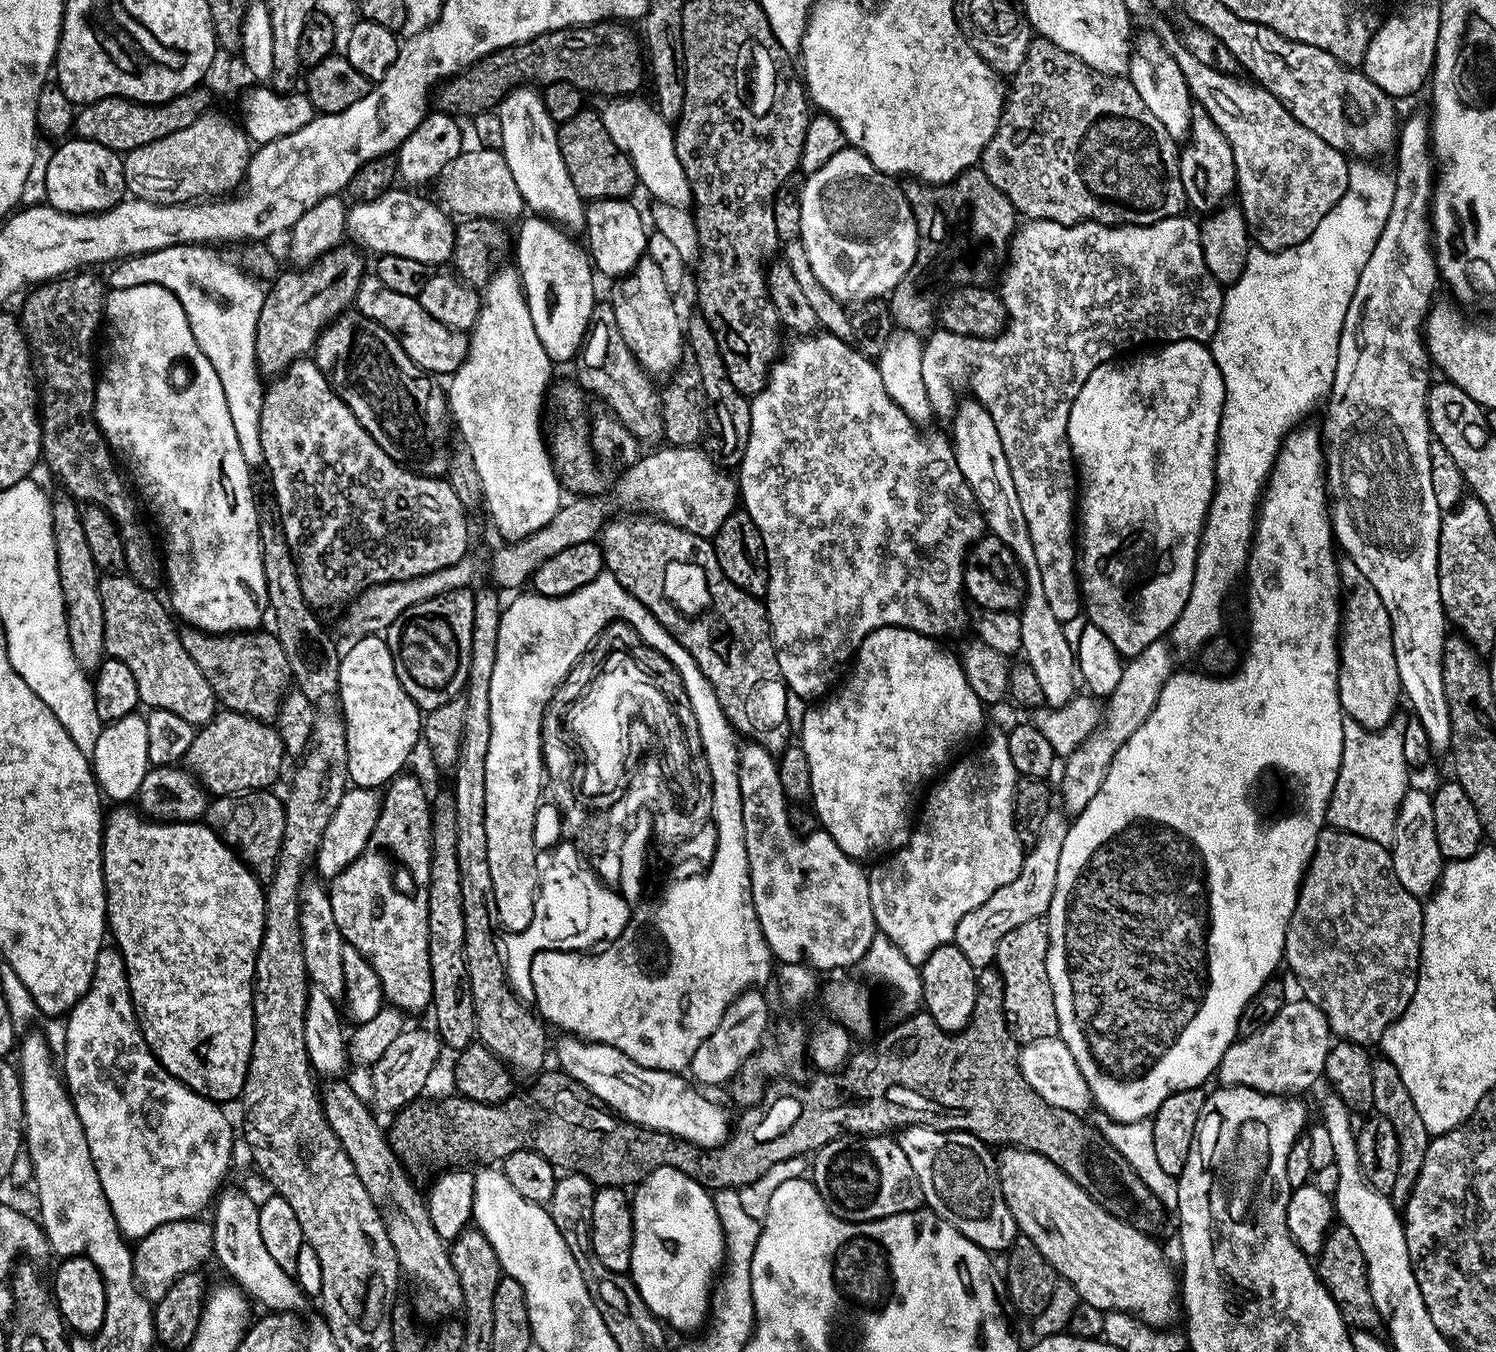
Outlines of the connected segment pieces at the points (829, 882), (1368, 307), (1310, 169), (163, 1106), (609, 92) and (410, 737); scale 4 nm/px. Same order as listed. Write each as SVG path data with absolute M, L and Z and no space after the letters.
M744 742L739 745L734 761L738 766L738 790L742 802L744 845L750 870L750 886L756 917L762 934L777 961L807 961L813 969L848 968L859 965L878 935L874 906L870 906L868 872L829 838L823 830L801 834L788 821L789 801L782 790L776 769L777 757L762 745Z
M1416 112L1408 121L1403 121L1402 127L1398 132L1398 143L1394 148L1394 157L1396 156L1396 168L1394 167L1394 179L1396 181L1396 189L1394 190L1394 206L1390 206L1390 218L1386 218L1386 226L1382 226L1382 234L1378 238L1378 242L1374 246L1374 254L1370 254L1366 266L1362 266L1362 278L1358 278L1358 286L1354 290L1354 298L1350 298L1350 310L1346 310L1346 322L1342 322L1342 334L1338 342L1338 366L1334 370L1334 382L1332 383L1332 390L1326 397L1326 405L1328 404L1328 417L1325 418L1324 424L1322 423L1322 440L1326 445L1324 448L1324 467L1326 469L1326 491L1330 501L1330 519L1332 521L1332 534L1335 543L1338 545L1339 551L1343 553L1347 559L1354 562L1354 566L1358 566L1358 570L1362 570L1362 574L1366 574L1366 582L1370 582L1370 586L1374 586L1374 590L1378 590L1378 598L1382 598L1382 606L1386 606L1386 614L1390 614L1390 622L1392 623L1392 637L1394 638L1394 662L1398 662L1398 678L1400 679L1400 691L1412 703L1414 711L1414 718L1418 722L1422 722L1422 726L1426 730L1426 734L1430 738L1433 749L1437 753L1449 751L1452 742L1452 731L1450 730L1450 710L1446 706L1446 690L1442 686L1442 658L1444 657L1444 642L1446 639L1446 617L1444 614L1444 607L1442 606L1442 598L1438 590L1438 542L1440 541L1440 522L1442 513L1438 502L1434 498L1434 485L1430 483L1430 446L1433 441L1433 434L1431 428L1428 427L1428 389L1430 387L1430 379L1428 380L1428 368L1430 369L1430 357L1422 331L1422 325L1427 317L1428 309L1433 303L1432 291L1436 288L1436 280L1438 284L1438 269L1436 266L1436 253L1434 251L1434 237L1432 235L1432 226L1430 223L1430 201L1432 198L1432 189L1434 187L1434 168L1432 172L1432 160L1434 161L1433 153L1430 151L1430 120L1427 115L1424 116L1420 112Z
M1156 19L1160 20L1150 24L1151 31L1166 46L1174 62L1178 62L1193 101L1210 114L1230 142L1236 167L1236 192L1240 196L1238 206L1248 223L1251 243L1268 252L1298 246L1342 198L1348 181L1349 161L1345 153L1322 142L1314 130L1306 130L1274 94L1252 82L1243 84L1235 80L1235 75L1206 66L1206 62L1198 62L1186 50L1178 32L1164 21L1167 19Z
M105 946L100 949L98 962L94 966L94 978L90 982L88 992L74 1005L72 1011L66 1016L66 1046L62 1055L62 1078L66 1083L68 1095L71 1096L73 1106L76 1107L78 1118L85 1128L86 1140L89 1142L90 1155L93 1158L94 1169L97 1170L98 1180L102 1186L102 1192L106 1196L113 1218L120 1228L123 1237L132 1242L139 1242L144 1236L150 1234L156 1227L175 1220L191 1220L201 1215L203 1208L213 1203L217 1195L220 1182L228 1172L232 1164L232 1124L228 1116L223 1112L221 1105L214 1100L207 1100L200 1096L192 1088L188 1088L178 1078L174 1078L160 1064L160 1059L152 1053L151 1048L144 1041L144 1033L141 1032L136 1019L136 1010L132 1006L132 995L128 989L128 971L124 965L124 956L119 947Z
M624 22L582 24L574 28L547 32L541 36L535 36L532 40L527 40L525 44L515 44L513 48L491 52L486 58L471 64L464 72L459 72L458 75L439 85L439 111L448 112L457 118L471 118L480 112L490 112L500 105L515 88L527 85L529 82L536 86L543 86L550 82L574 82L574 86L578 86L581 92L585 94L597 92L600 98L631 97L640 92L640 82L643 76L645 79L646 68L642 63L641 41L637 33L635 36L628 28L631 27Z
M383 635L362 636L351 641L352 644L341 655L338 670L339 711L344 718L346 730L346 750L348 751L348 778L357 788L383 789L389 782L405 771L404 763L412 756L412 751L422 740L422 710L406 694L398 674L394 670L394 658Z

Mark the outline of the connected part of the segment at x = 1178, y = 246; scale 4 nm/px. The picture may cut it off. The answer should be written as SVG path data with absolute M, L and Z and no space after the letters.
M1181 214L1181 215L1178 215L1178 216L1171 216L1171 217L1170 217L1170 218L1166 218L1166 219L1165 219L1165 220L1159 220L1159 221L1158 221L1158 222L1154 222L1154 223L1153 223L1153 224L1098 224L1098 223L1096 223L1096 221L1094 221L1094 220L1086 220L1086 221L1084 221L1084 223L1082 223L1082 224L1059 224L1059 223L1058 223L1058 222L1050 222L1050 221L1049 221L1049 220L1028 220L1028 221L1027 221L1027 222L1024 222L1024 223L1021 223L1021 224L1020 224L1020 225L1019 225L1019 227L1017 227L1017 229L1016 229L1016 234L1015 234L1015 236L1013 236L1013 238L1012 238L1012 242L1011 242L1011 244L1009 244L1009 245L1008 245L1008 250L1007 250L1007 253L1006 253L1006 267L1005 267L1005 268L1004 268L1004 269L1003 269L1003 272L1004 272L1004 271L1005 271L1005 272L1004 272L1004 277L1002 277L1002 276L1003 276L1003 272L1002 272L1002 275L1001 275L1001 276L1000 276L1000 277L999 277L999 280L1000 280L1000 279L1001 279L1001 280L1000 280L1000 288L999 288L999 287L998 287L998 295L999 295L999 298L1000 298L1000 300L1001 300L1001 302L1003 302L1003 303L1004 303L1004 304L1005 304L1005 310L1006 310L1006 311L1007 311L1007 312L1008 312L1008 318L1007 318L1007 327L1006 327L1006 328L1005 328L1005 329L1004 329L1004 331L1003 331L1003 332L1001 332L1001 334L1000 334L1000 335L998 335L998 336L995 336L995 337L993 337L993 338L992 338L992 339L988 339L988 338L986 338L986 337L974 337L974 336L963 336L963 335L962 335L962 334L956 334L956 333L952 333L952 332L948 332L948 331L945 331L945 330L937 330L937 331L938 331L938 332L936 332L936 333L934 333L934 334L933 334L933 336L932 336L932 337L930 337L930 338L929 338L929 340L928 340L928 338L927 338L927 339L925 339L925 340L924 340L924 341L923 341L923 347L924 347L924 353L923 353L923 354L922 354L922 377L923 377L923 385L924 385L924 387L925 387L925 388L926 388L926 394L927 394L927 395L928 395L928 396L929 396L929 404L930 404L930 406L931 406L931 407L932 407L932 411L933 411L933 413L935 413L935 415L936 415L936 416L937 416L937 417L939 417L939 416L944 416L944 415L945 415L945 416L944 416L944 417L947 417L947 416L948 416L948 415L949 415L949 412L950 412L950 409L951 409L951 408L952 408L952 407L953 407L953 404L954 404L954 399L953 399L953 400L952 400L952 388L969 388L969 390L970 390L970 391L972 391L972 392L969 392L969 393L971 393L971 395L972 395L972 396L973 396L973 397L975 397L975 399L977 399L977 400L979 400L979 401L980 401L980 405L981 405L981 406L982 406L982 407L983 407L983 408L984 408L984 409L985 409L985 410L986 410L986 411L988 411L988 413L989 413L989 414L990 414L990 418L994 418L994 426L998 426L998 438L1002 438L1002 450L1006 450L1006 462L1010 462L1010 474L1011 474L1011 475L1012 475L1012 477L1013 477L1013 478L1014 478L1014 490L1018 490L1018 502L1022 502L1022 514L1026 514L1026 526L1027 526L1027 527L1028 527L1028 529L1029 529L1029 530L1030 530L1030 542L1031 542L1031 543L1032 543L1032 545L1033 545L1033 546L1034 546L1034 558L1035 558L1035 559L1036 559L1036 561L1037 561L1037 562L1038 562L1038 566L1039 566L1039 567L1040 567L1040 573L1041 573L1041 574L1042 574L1042 590L1046 590L1046 602L1050 602L1050 610L1051 610L1051 611L1052 611L1052 612L1053 612L1053 613L1054 613L1054 618L1058 618L1058 619L1059 619L1059 620L1060 620L1060 621L1062 621L1062 622L1063 622L1063 621L1065 621L1065 620L1069 620L1069 619L1070 619L1070 618L1074 618L1074 617L1075 617L1075 616L1079 616L1079 615L1081 615L1081 612L1082 612L1082 593L1081 593L1081 591L1080 591L1080 582L1079 582L1079 579L1078 579L1078 548L1077 548L1077 545L1076 545L1076 544L1075 544L1075 543L1074 543L1074 513L1075 513L1075 512L1076 512L1076 511L1077 511L1077 508L1078 508L1078 472L1077 472L1077 469L1076 469L1076 468L1075 468L1075 467L1074 467L1074 461L1073 461L1073 459L1072 459L1072 451L1071 451L1071 450L1070 450L1070 446L1069 446L1069 445L1068 445L1068 419L1069 419L1069 418L1070 418L1070 406L1074 406L1074 398L1075 398L1075 397L1076 397L1076 395L1077 395L1077 394L1078 394L1078 390L1082 390L1082 382L1086 382L1086 378L1090 378L1090 374L1091 374L1091 373L1092 373L1092 371L1094 371L1094 370L1095 370L1095 368L1097 368L1097 366L1098 366L1098 365L1099 365L1099 364L1106 364L1106 363L1109 363L1109 361L1111 361L1111 360L1112 360L1112 359L1113 359L1113 358L1116 358L1116 357L1119 357L1119 356L1120 356L1120 355L1121 355L1121 354L1124 354L1124 353L1120 353L1120 354L1119 354L1119 352L1124 352L1124 351L1126 351L1126 350L1127 350L1127 348L1132 348L1132 347L1134 347L1134 346L1135 346L1135 344L1144 344L1144 343L1146 343L1146 342L1147 342L1147 340L1156 340L1156 341L1155 341L1155 342L1171 342L1171 341L1173 341L1173 340L1198 340L1198 341L1201 341L1201 342L1208 342L1208 341L1211 341L1211 338L1212 338L1212 335L1214 335L1214 333L1215 333L1215 332L1216 332L1216 331L1217 331L1217 330L1218 330L1218 322L1219 322L1219 321L1220 321L1220 315L1221 315L1221 314L1222 314L1222 306L1223 306L1223 305L1224 305L1224 294L1225 294L1225 289L1224 289L1224 288L1223 288L1223 287L1222 287L1222 285L1220 285L1220 283L1219 283L1219 282L1217 282L1217 281L1216 281L1216 279L1214 279L1214 277L1212 277L1212 275L1211 275L1211 274L1210 274L1210 270L1209 270L1209 269L1208 269L1208 267L1207 267L1207 266L1206 266L1206 262L1205 262L1205 261L1204 261L1204 251L1203 251L1203 250L1202 250L1202 242L1201 242L1201 241L1200 241L1200 224L1199 224L1199 223L1197 223L1197 221L1195 221L1195 222L1194 222L1194 221L1192 221L1192 220L1187 220L1187 218L1186 218L1186 217L1187 217L1187 215L1184 215L1184 214Z

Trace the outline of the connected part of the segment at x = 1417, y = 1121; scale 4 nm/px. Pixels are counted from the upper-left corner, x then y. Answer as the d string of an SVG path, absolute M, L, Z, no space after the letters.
M1383 1058L1373 1059L1375 1115L1385 1116L1394 1126L1394 1134L1398 1138L1398 1182L1394 1182L1391 1199L1402 1206L1412 1193L1414 1182L1424 1165L1430 1134L1426 1130L1426 1122L1422 1122L1422 1114L1418 1114L1418 1106L1414 1106L1414 1098L1410 1098L1410 1090L1406 1090L1406 1082L1402 1082L1402 1074L1398 1074L1398 1066Z

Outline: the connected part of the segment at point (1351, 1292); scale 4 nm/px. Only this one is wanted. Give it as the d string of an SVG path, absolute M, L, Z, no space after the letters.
M1338 1224L1329 1231L1323 1249L1317 1257L1316 1269L1328 1293L1334 1298L1346 1325L1354 1330L1378 1328L1381 1318L1369 1290L1368 1264L1362 1256L1358 1242L1355 1241L1354 1234L1350 1233L1348 1227Z

